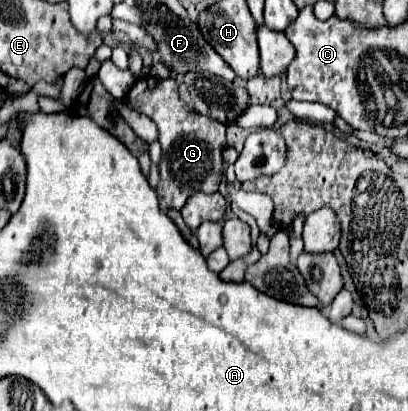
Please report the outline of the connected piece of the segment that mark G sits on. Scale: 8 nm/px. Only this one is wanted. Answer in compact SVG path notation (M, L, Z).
M143 77L139 79L127 95L127 105L157 123L161 143L161 183L157 185L157 197L161 211L167 209L181 209L185 201L203 191L215 193L221 183L221 169L223 169L223 149L225 149L225 125L213 121L205 115L199 115L189 109L189 105L179 99L177 95L179 83L173 79L157 79L157 77Z

